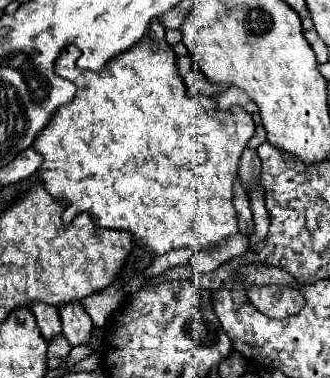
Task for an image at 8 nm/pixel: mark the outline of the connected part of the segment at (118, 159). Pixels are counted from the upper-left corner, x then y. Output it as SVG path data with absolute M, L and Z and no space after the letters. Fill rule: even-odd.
M155 19L155 23L151 23L149 33L139 43L135 43L125 53L121 53L115 59L111 59L105 65L103 71L93 73L93 71L79 69L75 65L75 61L77 61L77 47L75 45L67 45L61 51L61 55L57 57L57 61L55 61L57 75L61 75L61 77L65 77L65 79L69 79L71 83L77 85L75 101L65 105L65 107L59 107L59 111L51 119L49 127L45 127L45 131L37 137L37 143L33 143L33 147L37 151L41 151L41 155L45 157L45 163L37 171L37 175L43 181L43 187L57 201L65 201L67 203L67 207L63 211L63 225L69 225L73 221L73 217L79 215L79 213L89 213L97 227L107 227L107 229L119 229L119 231L133 233L137 245L147 249L153 259L163 255L163 253L169 253L173 249L181 249L181 247L191 247L191 249L197 249L197 251L213 249L225 237L239 233L237 211L233 207L233 183L235 183L237 173L239 173L239 159L241 159L241 155L243 155L243 151L247 147L247 141L255 133L255 123L253 123L251 115L245 109L241 109L241 107L235 107L235 109L229 109L229 111L221 111L209 97L199 95L195 99L195 95L189 95L189 91L187 91L179 71L177 71L175 53L171 51L171 47L165 41L165 27L163 27L163 23L159 19Z

